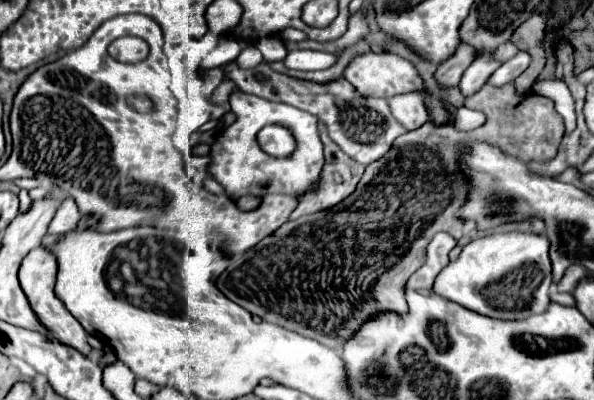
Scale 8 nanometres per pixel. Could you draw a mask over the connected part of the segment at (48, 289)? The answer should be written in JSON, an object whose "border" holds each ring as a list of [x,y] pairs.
{"border":[[[34,248],[22,262],[20,266],[20,286],[30,302],[30,308],[32,312],[36,314],[40,326],[42,326],[42,334],[50,340],[50,342],[58,342],[58,344],[64,344],[64,346],[70,346],[74,350],[78,350],[80,354],[88,356],[92,354],[88,342],[86,342],[86,336],[84,334],[84,328],[68,314],[68,310],[64,310],[64,304],[56,298],[54,294],[54,284],[56,284],[56,260],[52,254],[48,254],[44,248]]]}

